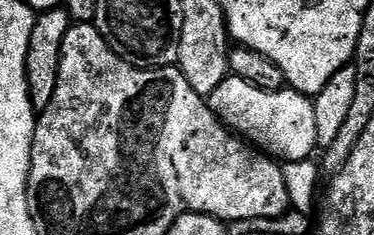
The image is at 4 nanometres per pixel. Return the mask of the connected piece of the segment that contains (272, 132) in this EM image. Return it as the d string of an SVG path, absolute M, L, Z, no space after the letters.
M227 76L214 92L208 95L210 110L235 134L283 163L309 159L318 146L316 116L313 101L297 90L284 89L264 92L252 88L244 80Z

